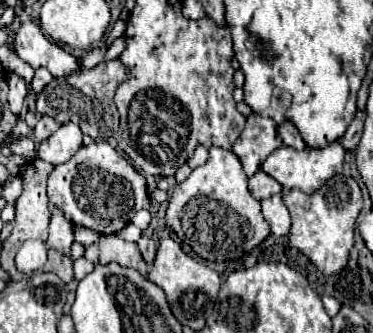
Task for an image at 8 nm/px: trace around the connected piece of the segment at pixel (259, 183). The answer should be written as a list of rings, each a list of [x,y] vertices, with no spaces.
[[[258,171],[250,177],[248,189],[250,189],[252,197],[258,199],[258,201],[262,201],[266,197],[272,197],[276,193],[282,193],[282,185],[276,179],[272,179],[270,175],[266,175],[264,171]]]

